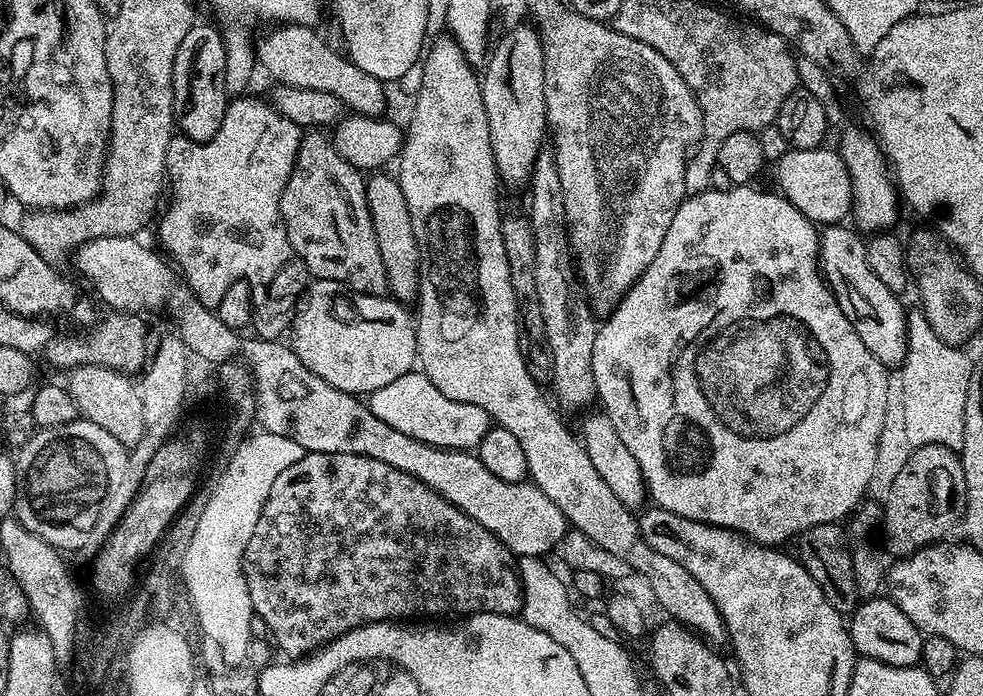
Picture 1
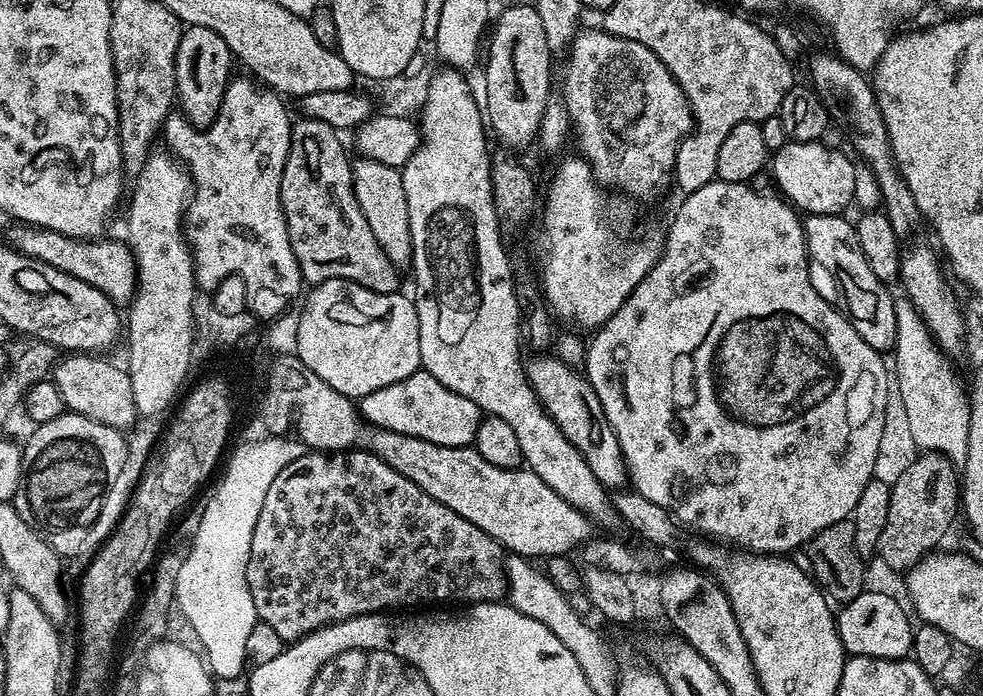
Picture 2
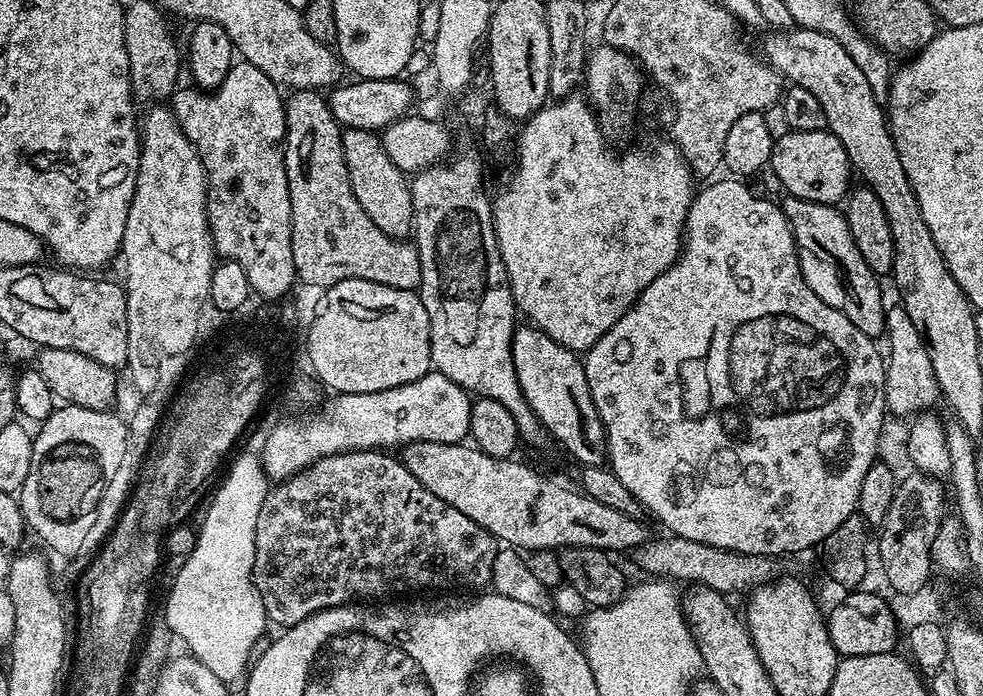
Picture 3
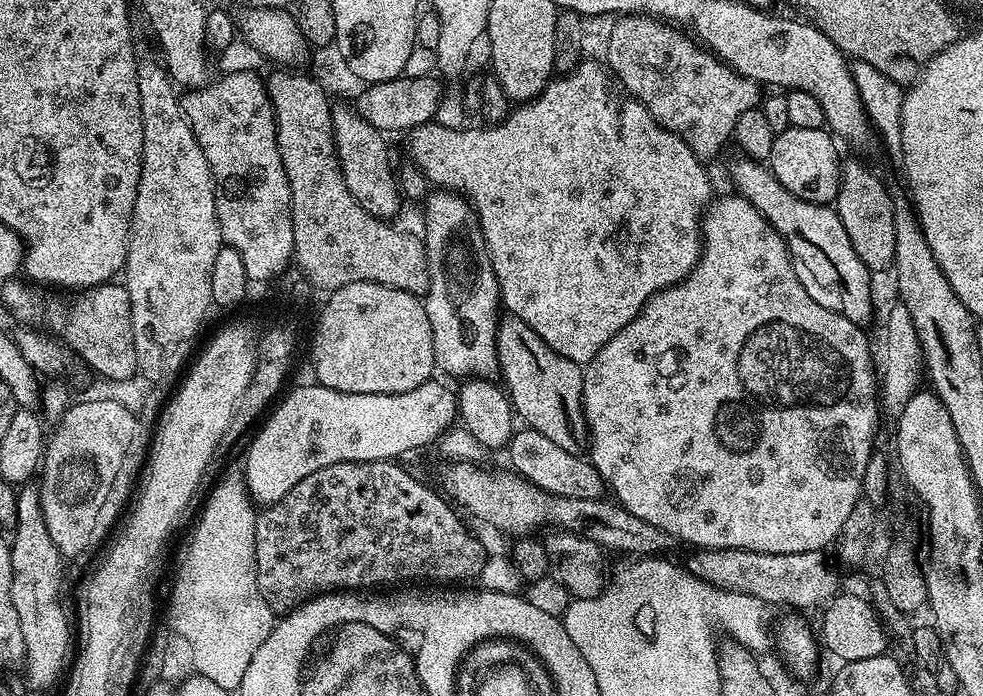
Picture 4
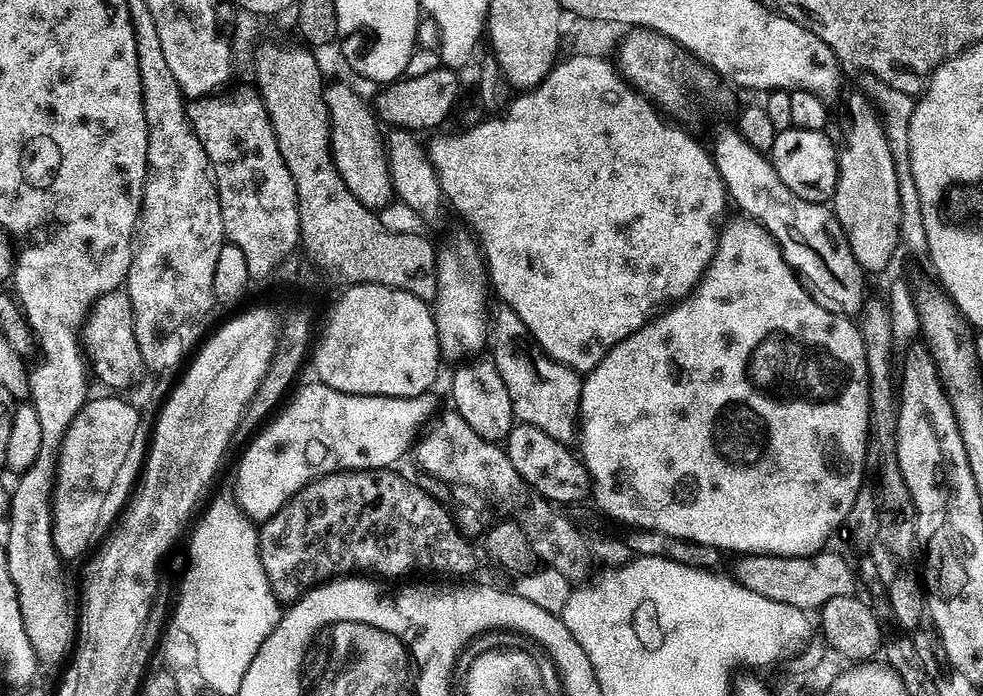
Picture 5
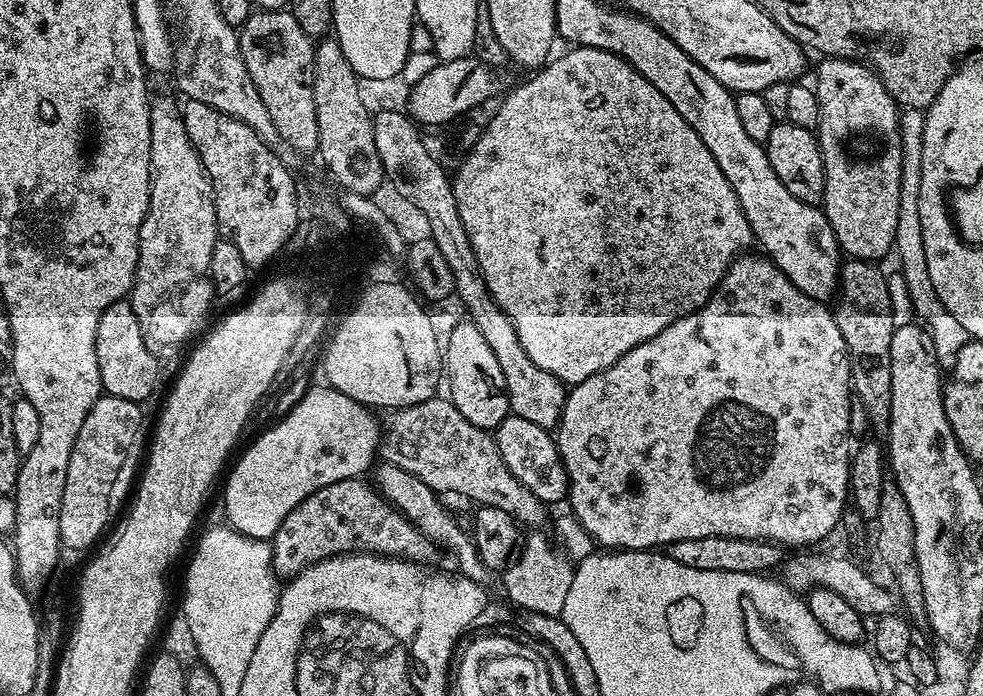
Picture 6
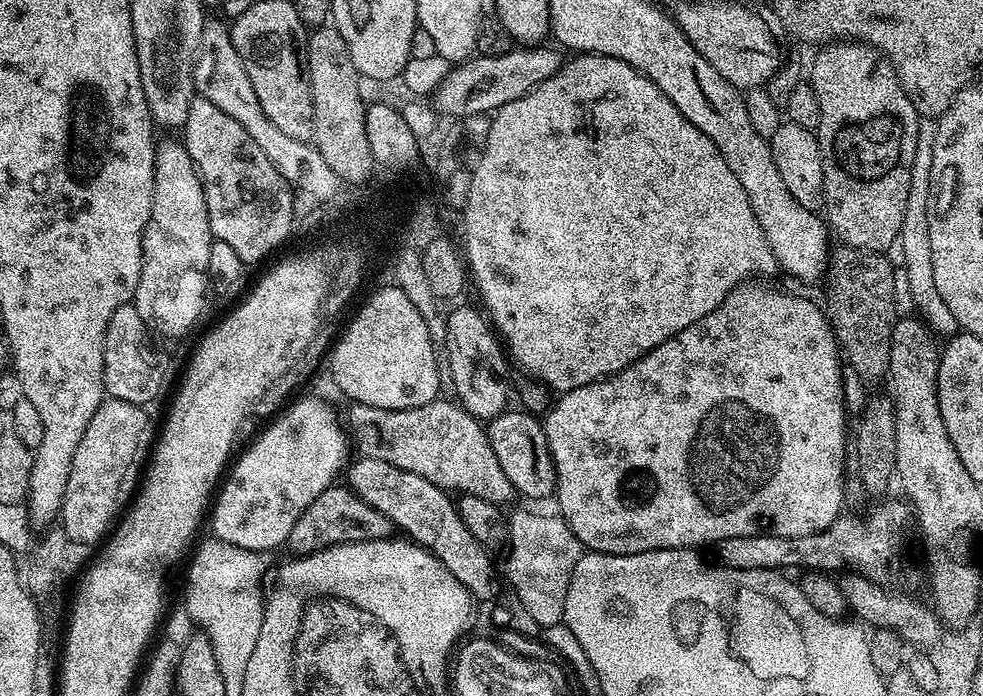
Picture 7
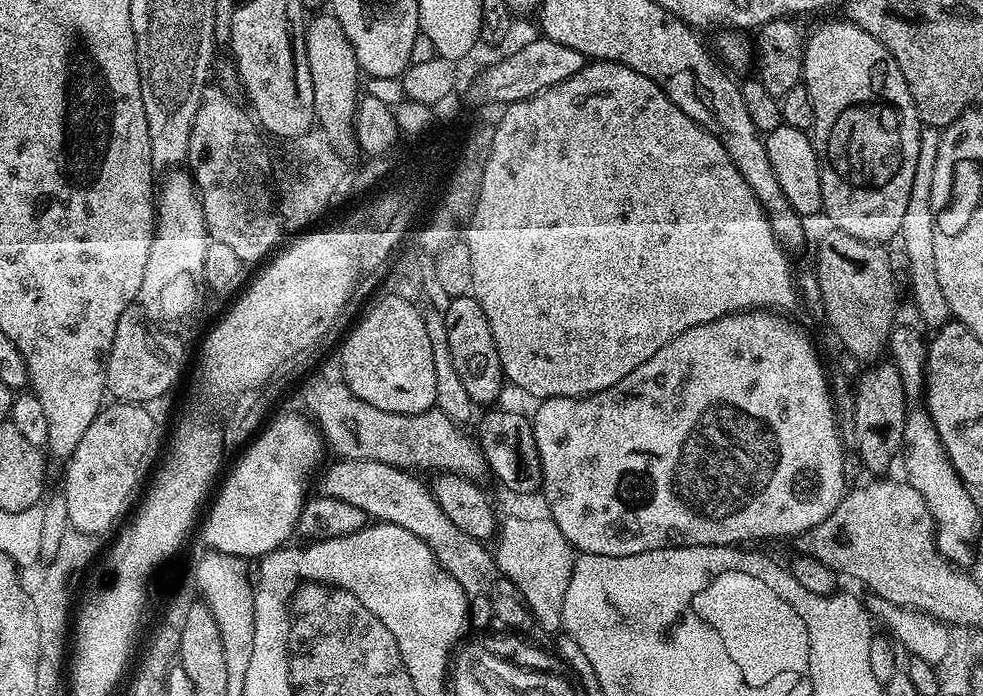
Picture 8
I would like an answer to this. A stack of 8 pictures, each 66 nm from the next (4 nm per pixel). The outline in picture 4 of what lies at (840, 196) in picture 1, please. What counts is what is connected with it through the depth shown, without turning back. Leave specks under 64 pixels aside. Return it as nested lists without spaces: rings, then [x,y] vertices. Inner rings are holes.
[[[790,126],[785,132],[776,133],[766,163],[790,194],[798,194],[798,198],[806,202],[831,205],[840,189],[842,171],[842,159],[836,153],[835,142],[833,133],[824,128],[806,130]]]

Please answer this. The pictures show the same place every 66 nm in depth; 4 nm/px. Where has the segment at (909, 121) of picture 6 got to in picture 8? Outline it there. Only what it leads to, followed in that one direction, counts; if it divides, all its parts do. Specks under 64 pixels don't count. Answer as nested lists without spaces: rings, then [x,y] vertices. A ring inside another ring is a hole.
[[[927,126],[920,129],[920,149],[918,150],[918,170],[914,174],[914,186],[910,190],[910,202],[906,205],[906,215],[902,217],[899,243],[904,243],[908,258],[910,284],[912,286],[911,301],[918,306],[918,314],[922,314],[922,322],[930,330],[937,330],[953,319],[950,306],[946,302],[946,294],[942,294],[942,286],[938,282],[938,269],[934,267],[934,226],[936,221],[932,210],[932,187],[934,186],[934,168],[938,162],[941,129]]]

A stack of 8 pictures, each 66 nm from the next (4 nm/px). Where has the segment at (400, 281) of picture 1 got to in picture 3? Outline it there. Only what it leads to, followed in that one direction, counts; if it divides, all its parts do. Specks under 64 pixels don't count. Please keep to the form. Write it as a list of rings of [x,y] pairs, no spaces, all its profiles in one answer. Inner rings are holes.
[[[345,128],[343,133],[342,150],[354,198],[358,198],[362,210],[366,210],[366,215],[370,217],[370,222],[374,222],[374,226],[378,226],[382,234],[390,234],[397,238],[407,237],[414,228],[409,177],[402,170],[398,170],[394,162],[390,162],[377,133],[353,128]]]

